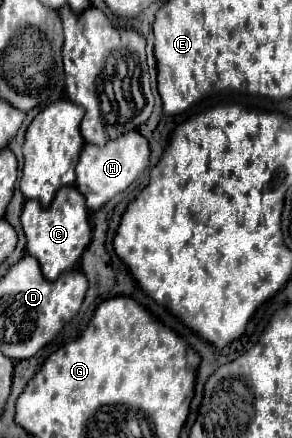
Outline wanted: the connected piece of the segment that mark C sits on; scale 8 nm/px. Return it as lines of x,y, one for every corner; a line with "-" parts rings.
63,186
47,210
41,208
37,200
27,200
21,214
21,224
27,238
27,254
35,256
47,280
57,280
63,272
73,270
87,244
91,242
91,224
85,198
75,186

